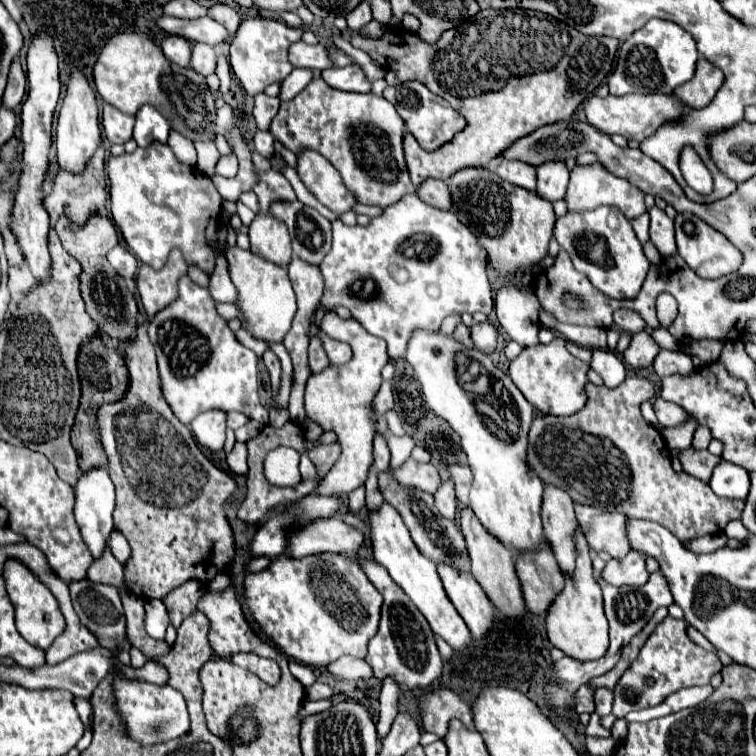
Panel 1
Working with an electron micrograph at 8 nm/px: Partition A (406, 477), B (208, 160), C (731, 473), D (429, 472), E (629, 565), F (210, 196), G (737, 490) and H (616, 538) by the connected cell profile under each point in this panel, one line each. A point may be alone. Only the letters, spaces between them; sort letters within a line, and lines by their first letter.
A D
B
C G
E
F
H

